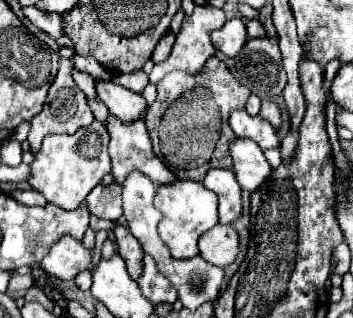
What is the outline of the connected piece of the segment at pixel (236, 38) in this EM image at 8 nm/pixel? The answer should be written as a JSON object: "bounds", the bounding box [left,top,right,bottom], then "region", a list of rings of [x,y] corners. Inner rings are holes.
{"bounds":[211,18,247,58],"region":[[[233,18],[229,20],[223,28],[215,30],[211,34],[211,42],[217,50],[221,50],[225,56],[233,58],[241,52],[241,48],[247,42],[247,28],[245,22],[241,18]]]}

